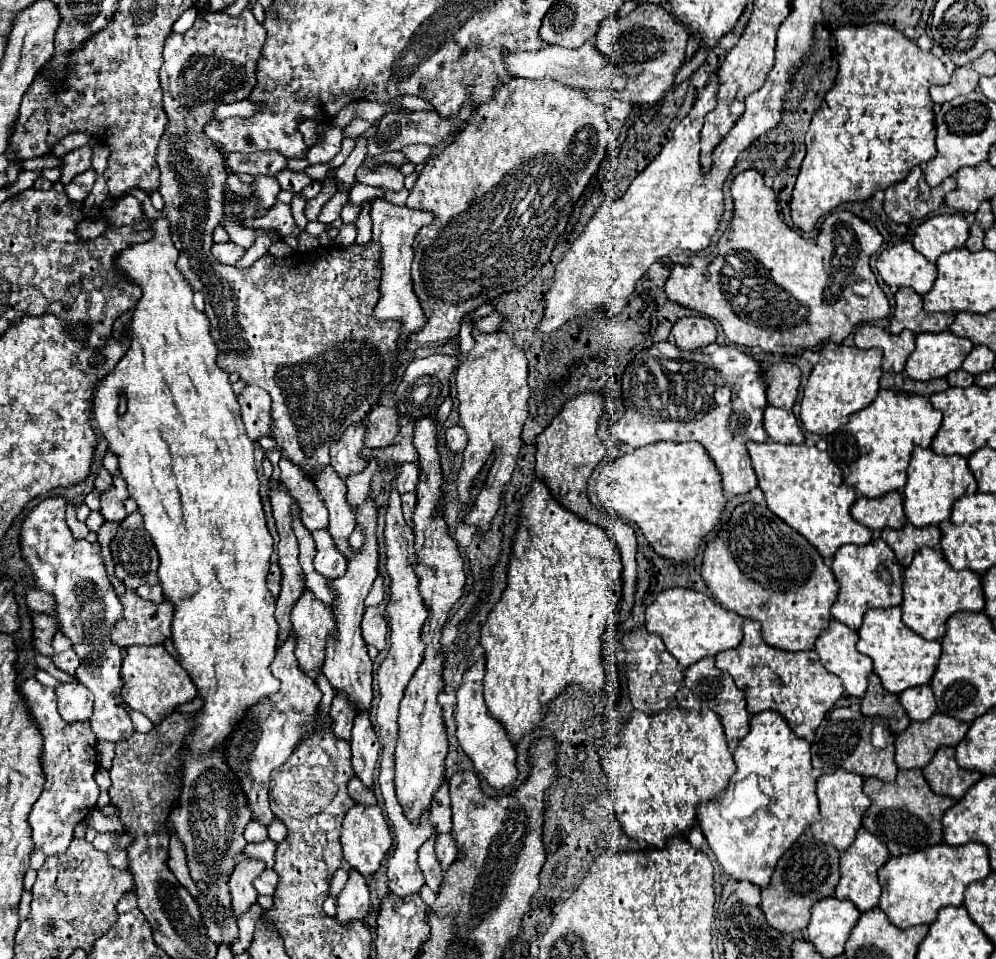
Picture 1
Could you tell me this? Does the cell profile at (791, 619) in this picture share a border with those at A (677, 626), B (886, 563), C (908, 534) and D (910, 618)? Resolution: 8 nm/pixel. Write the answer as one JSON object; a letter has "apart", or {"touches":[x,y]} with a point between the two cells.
{"A":{"touches":[724,606]},"B":{"touches":[837,591]},"C":"apart","D":"apart"}

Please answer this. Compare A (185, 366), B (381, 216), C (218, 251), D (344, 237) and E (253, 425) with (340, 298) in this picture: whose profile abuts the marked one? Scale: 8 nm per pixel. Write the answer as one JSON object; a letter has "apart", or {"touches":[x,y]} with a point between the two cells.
{"A":{"touches":[178,254]},"B":{"touches":[379,299]},"C":{"touches":[218,260]},"D":{"touches":[343,247]},"E":{"touches":[270,403]}}

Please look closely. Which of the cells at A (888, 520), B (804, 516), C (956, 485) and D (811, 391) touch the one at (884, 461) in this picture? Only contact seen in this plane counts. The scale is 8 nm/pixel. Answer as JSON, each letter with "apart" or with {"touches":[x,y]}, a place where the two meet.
{"A":{"touches":[877,497]},"B":{"touches":[841,473]},"C":{"touches":[909,461]},"D":{"touches":[854,412]}}

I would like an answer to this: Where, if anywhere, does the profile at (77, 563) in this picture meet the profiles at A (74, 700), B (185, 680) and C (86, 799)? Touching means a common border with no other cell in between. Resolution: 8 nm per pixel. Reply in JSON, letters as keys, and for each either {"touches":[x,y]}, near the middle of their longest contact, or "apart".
{"A":{"touches":[92,696]},"B":{"touches":[120,678]},"C":{"touches":[92,731]}}

